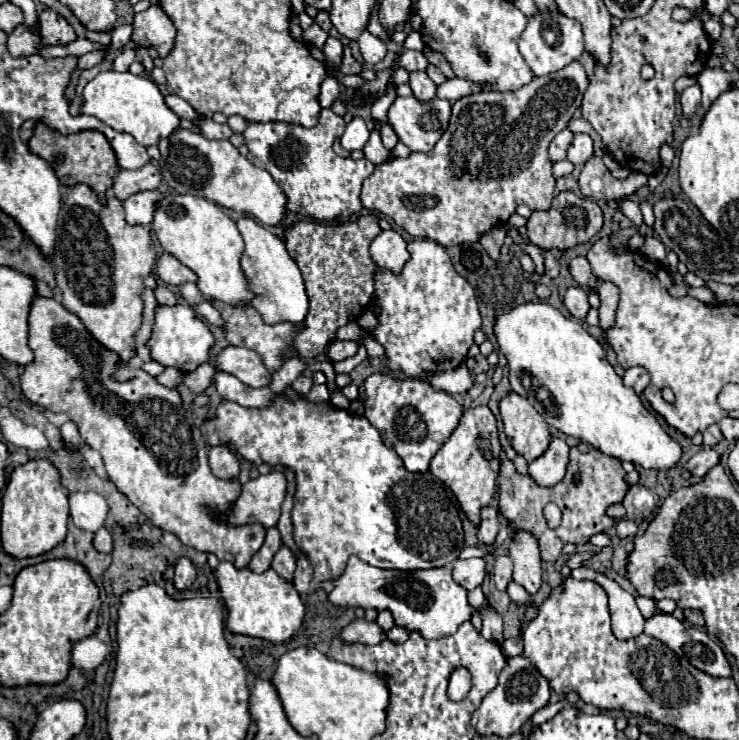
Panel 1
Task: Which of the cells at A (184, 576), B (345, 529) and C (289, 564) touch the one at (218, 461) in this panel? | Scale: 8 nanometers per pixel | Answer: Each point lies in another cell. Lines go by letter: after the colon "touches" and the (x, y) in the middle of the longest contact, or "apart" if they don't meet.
A: apart
B: touches (218, 444)
C: apart

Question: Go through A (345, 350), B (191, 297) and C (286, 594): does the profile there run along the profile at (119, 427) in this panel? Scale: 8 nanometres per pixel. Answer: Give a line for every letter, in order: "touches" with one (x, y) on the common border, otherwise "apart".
A: apart
B: apart
C: touches (235, 565)

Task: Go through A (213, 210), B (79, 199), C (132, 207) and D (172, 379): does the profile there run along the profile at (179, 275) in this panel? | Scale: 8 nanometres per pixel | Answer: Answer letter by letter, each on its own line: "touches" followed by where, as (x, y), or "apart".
A: touches (182, 262)
B: touches (155, 261)
C: apart
D: apart

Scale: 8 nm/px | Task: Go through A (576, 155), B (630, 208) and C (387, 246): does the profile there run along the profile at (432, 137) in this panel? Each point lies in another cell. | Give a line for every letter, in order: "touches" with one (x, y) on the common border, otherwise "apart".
A: apart
B: apart
C: apart

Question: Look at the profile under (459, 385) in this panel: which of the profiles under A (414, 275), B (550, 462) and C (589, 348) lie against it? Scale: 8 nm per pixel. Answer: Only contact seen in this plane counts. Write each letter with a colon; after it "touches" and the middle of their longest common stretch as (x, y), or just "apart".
A: touches (449, 370)
B: apart
C: apart

